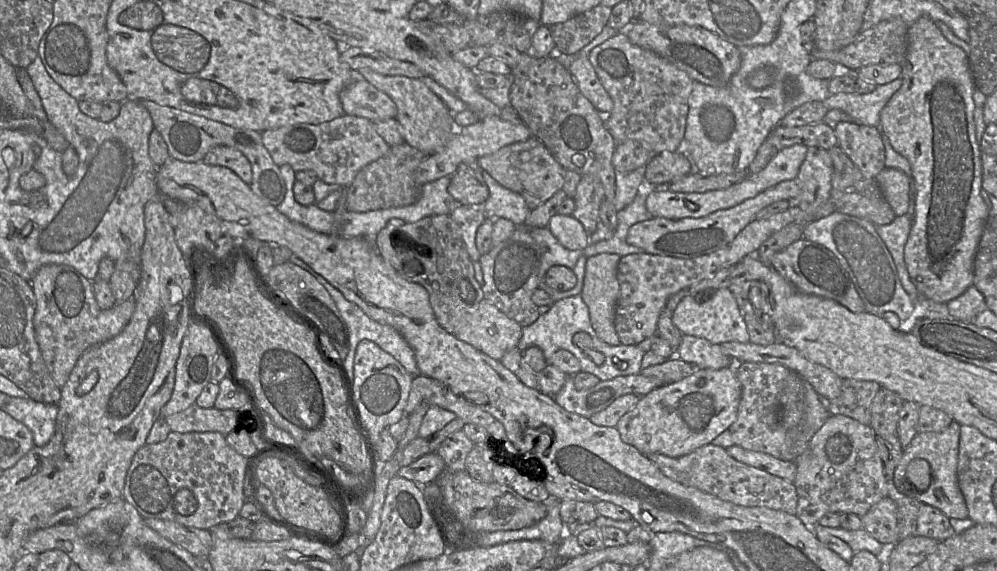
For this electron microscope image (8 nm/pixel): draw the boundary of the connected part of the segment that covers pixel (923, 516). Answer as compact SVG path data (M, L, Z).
M923 504L917 517L915 534L941 542L956 533L950 524L949 518L944 513L933 506Z

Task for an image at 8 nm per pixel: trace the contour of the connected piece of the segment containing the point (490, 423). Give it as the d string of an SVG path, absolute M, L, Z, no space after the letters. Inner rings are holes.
M422 374L413 376L403 416L409 416L421 402L449 410L462 419L465 424L479 425L490 436L500 439L502 442L507 439L503 424L490 413L468 403L463 397L457 396L440 381Z

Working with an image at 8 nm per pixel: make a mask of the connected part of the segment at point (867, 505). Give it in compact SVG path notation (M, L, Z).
M830 415L819 430L812 436L807 449L797 457L796 477L793 482L797 493L795 515L806 527L816 526L827 513L853 513L859 517L888 497L887 482L883 463L876 445L874 432L869 425L843 415Z

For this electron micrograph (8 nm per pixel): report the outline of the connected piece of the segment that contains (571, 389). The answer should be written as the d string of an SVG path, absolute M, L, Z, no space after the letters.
M639 373L618 376L612 380L600 381L594 387L577 390L573 376L568 376L564 386L554 395L554 400L568 412L590 418L620 396L635 394L642 397L660 386L662 383L659 379Z

